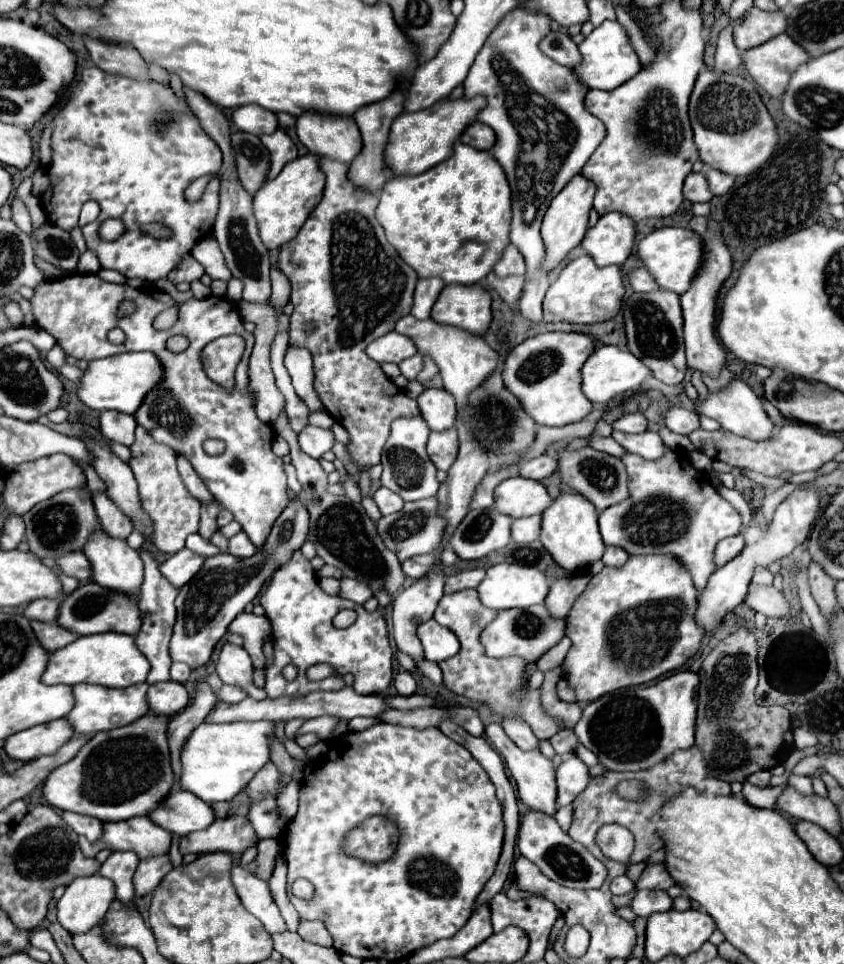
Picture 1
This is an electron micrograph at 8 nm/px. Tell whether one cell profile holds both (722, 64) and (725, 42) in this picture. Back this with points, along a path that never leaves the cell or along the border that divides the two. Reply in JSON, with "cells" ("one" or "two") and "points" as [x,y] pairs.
{"cells":"one","points":[[726,53]]}

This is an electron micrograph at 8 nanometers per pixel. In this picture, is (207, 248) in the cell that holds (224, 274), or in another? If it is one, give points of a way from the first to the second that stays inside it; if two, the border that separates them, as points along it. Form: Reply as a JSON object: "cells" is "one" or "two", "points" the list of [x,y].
{"cells":"one","points":[[214,262]]}

